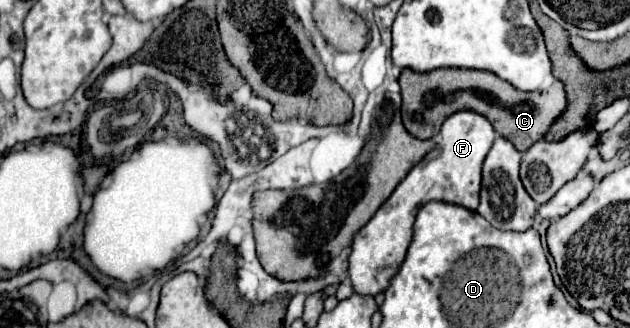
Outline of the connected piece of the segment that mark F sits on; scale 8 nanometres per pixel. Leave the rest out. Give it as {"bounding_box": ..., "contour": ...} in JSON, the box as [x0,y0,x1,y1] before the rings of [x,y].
{"bounding_box":[348,111,496,295],"contour":[[[456,111],[442,123],[440,137],[440,145],[434,147],[404,177],[404,181],[394,189],[376,215],[356,233],[348,257],[348,275],[358,295],[376,295],[388,287],[390,279],[406,257],[406,249],[412,237],[412,223],[420,205],[438,199],[476,211],[480,201],[482,163],[496,139],[496,131],[492,123],[488,123],[488,119],[484,119],[480,113]]]}

